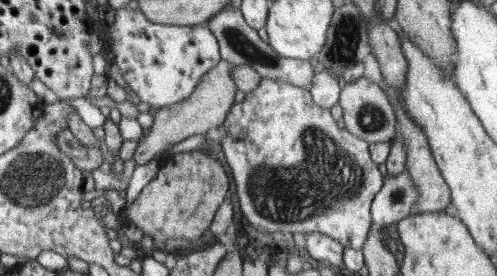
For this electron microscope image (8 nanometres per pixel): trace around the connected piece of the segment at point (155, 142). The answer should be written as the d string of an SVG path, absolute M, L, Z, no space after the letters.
M221 58L221 62L200 79L199 85L186 100L174 103L169 108L162 107L154 111L152 128L148 136L139 141L139 146L133 155L136 166L149 163L155 155L163 152L171 144L179 143L191 136L207 135L209 130L220 131L227 112L235 104L235 93L238 90L230 74L232 67L233 65Z

